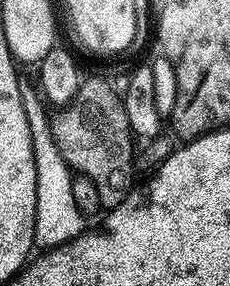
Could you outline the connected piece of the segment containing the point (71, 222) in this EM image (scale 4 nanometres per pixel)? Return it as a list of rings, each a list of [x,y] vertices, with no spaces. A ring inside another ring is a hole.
[[[43,127],[31,132],[33,141],[33,158],[37,170],[37,210],[35,211],[35,248],[46,250],[60,248],[63,244],[79,239],[84,235],[85,217],[77,210],[77,201],[73,198],[73,171],[66,164],[50,131]]]

